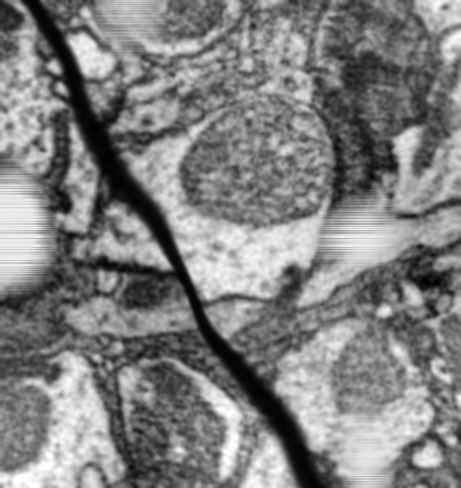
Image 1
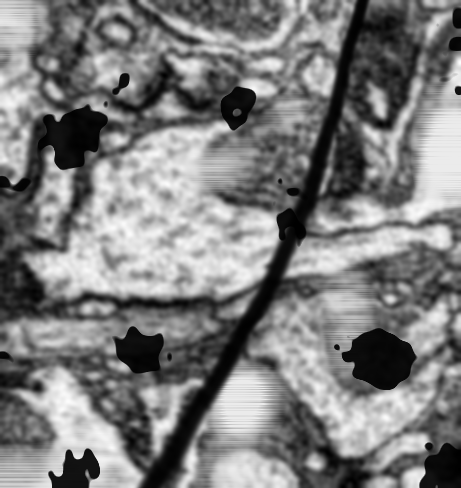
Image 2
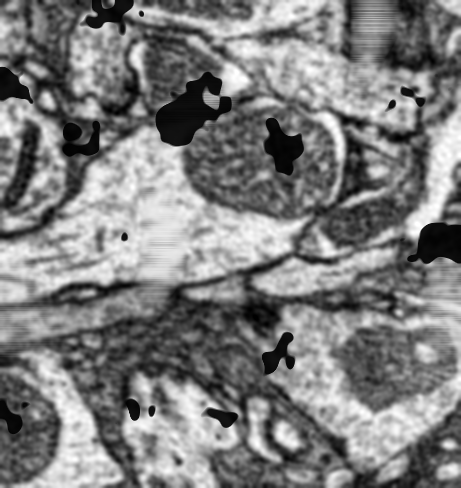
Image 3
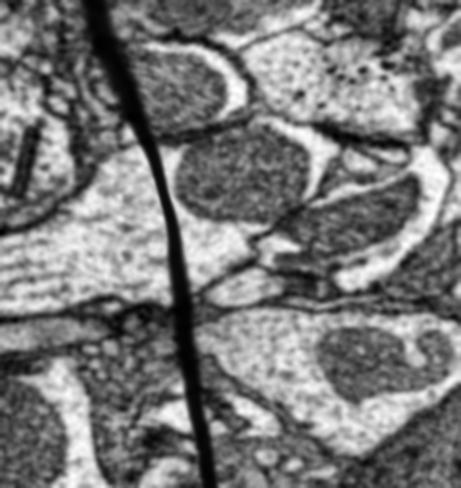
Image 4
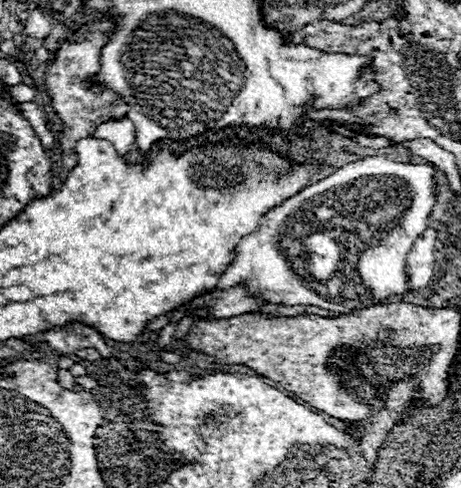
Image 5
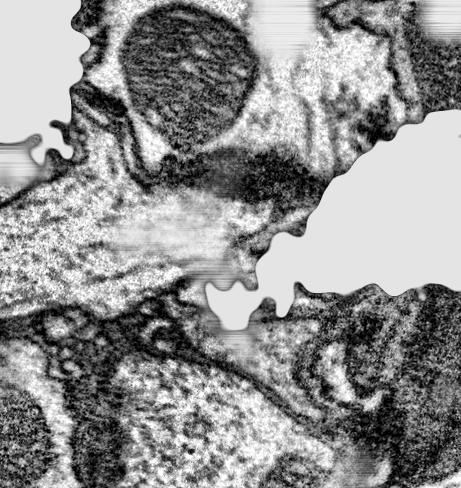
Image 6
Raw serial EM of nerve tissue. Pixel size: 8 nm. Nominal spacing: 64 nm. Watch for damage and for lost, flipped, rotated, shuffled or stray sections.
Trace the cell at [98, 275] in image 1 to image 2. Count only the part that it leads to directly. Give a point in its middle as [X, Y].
[94, 308]

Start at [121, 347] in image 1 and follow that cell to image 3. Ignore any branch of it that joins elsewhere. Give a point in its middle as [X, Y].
[94, 340]

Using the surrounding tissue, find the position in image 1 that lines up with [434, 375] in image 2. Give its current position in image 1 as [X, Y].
[438, 382]

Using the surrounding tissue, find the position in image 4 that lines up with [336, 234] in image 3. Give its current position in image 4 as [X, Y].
[312, 237]

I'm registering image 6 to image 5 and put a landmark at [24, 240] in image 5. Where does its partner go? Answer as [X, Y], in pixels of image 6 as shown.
[33, 216]

